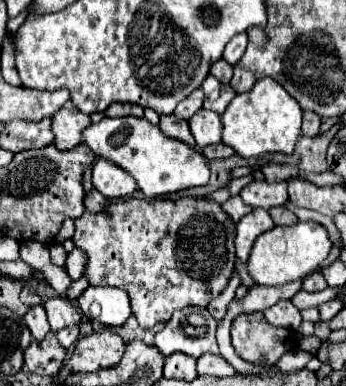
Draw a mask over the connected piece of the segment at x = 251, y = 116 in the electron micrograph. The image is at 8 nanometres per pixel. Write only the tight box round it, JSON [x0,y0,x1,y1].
[222,78,302,158]

